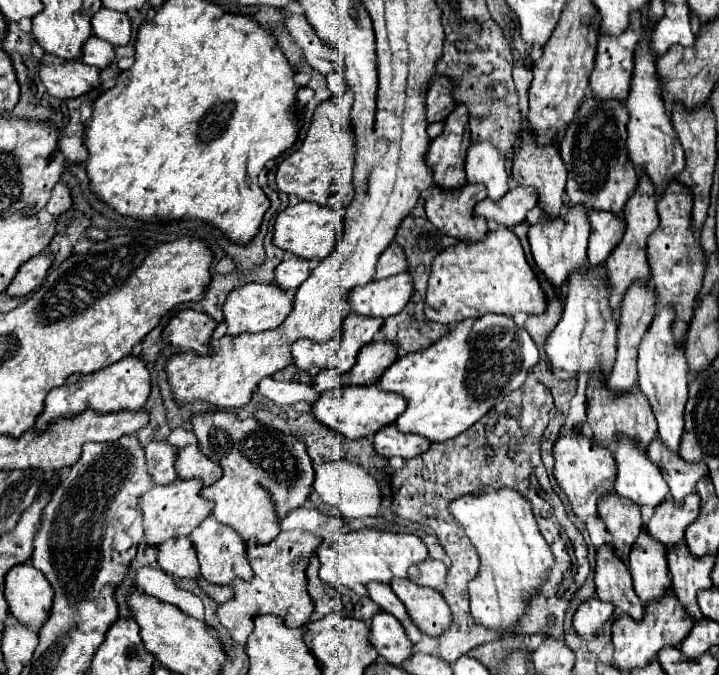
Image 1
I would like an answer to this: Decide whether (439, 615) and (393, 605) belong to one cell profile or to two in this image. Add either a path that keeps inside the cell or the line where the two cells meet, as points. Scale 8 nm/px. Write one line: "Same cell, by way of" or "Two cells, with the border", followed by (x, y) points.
Two cells, with the border (389, 584), (393, 593), (405, 605), (409, 617), (411, 617), (413, 623), (415, 623), (422, 634)

